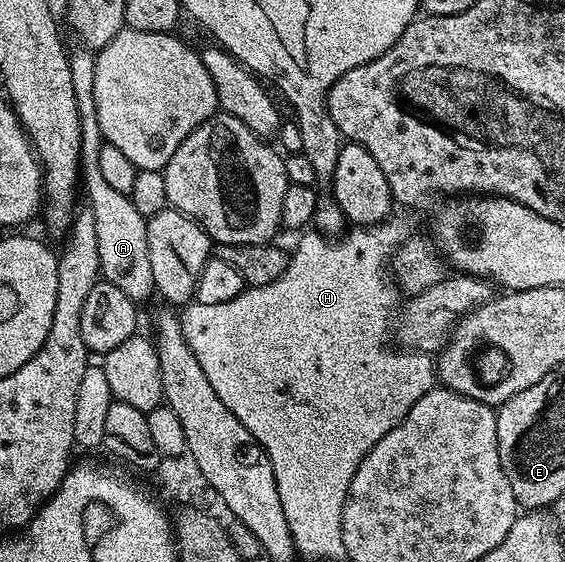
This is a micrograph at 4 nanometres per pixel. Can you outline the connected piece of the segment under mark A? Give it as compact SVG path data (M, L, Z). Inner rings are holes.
M77 47L69 53L69 68L72 73L72 88L76 93L77 112L80 116L81 160L79 175L84 179L84 196L90 200L88 208L96 228L96 244L100 247L100 274L111 282L128 300L143 304L156 291L152 280L152 260L148 260L148 219L136 212L130 195L116 192L104 181L100 167L100 148L104 144L95 106L95 55L85 47Z

